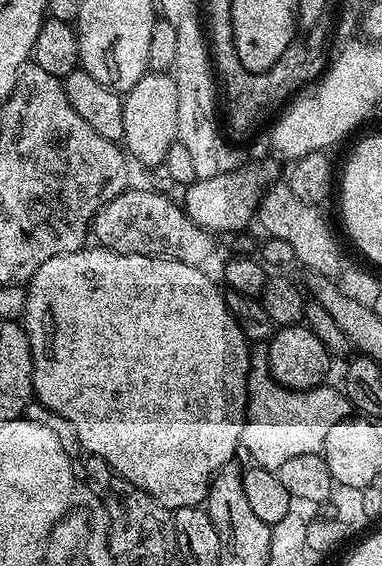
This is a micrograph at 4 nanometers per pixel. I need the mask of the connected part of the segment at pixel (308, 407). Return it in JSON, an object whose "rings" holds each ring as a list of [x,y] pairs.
{"rings":[[[259,344],[251,351],[251,367],[247,381],[247,421],[243,423],[242,449],[251,453],[251,462],[263,466],[266,470],[278,471],[285,460],[293,460],[295,456],[317,454],[322,451],[325,438],[329,436],[329,428],[352,413],[353,407],[342,389],[334,390],[331,384],[314,386],[312,390],[290,390],[276,382],[267,359],[266,345]]]}

